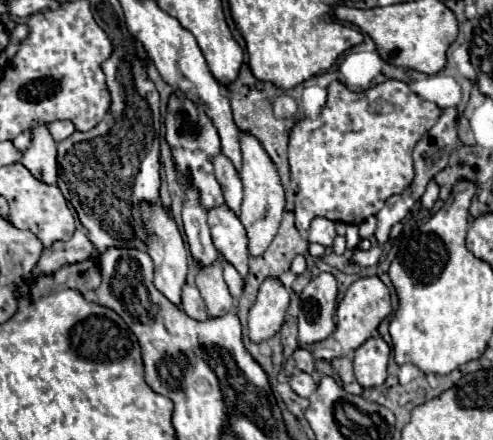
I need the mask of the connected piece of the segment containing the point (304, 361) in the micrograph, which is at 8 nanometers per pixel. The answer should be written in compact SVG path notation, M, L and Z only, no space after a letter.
M299 348L299 350L295 350L293 356L295 356L295 362L297 362L299 370L303 370L307 374L315 372L315 358L313 358L311 352L307 352L305 348Z

